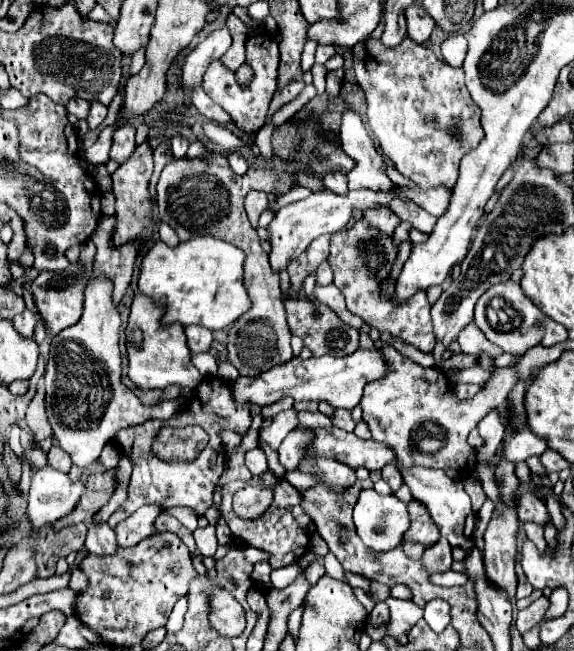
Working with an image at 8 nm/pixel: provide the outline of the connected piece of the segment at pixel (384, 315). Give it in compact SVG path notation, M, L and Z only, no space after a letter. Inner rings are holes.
M360 221L360 223L356 223L356 227L352 227L352 231L344 233L344 235L336 235L336 239L332 239L332 251L330 251L328 263L334 271L334 285L346 297L346 305L352 313L362 317L366 323L376 327L380 333L388 331L394 337L402 339L404 343L414 345L422 353L430 353L434 349L436 341L432 335L430 303L426 301L426 293L422 293L422 291L416 293L406 305L400 305L400 307L396 307L388 299L384 299L384 301L380 299L380 281L390 273L394 259L396 259L396 247L392 243L392 237L380 235L378 231L368 227L366 221ZM374 245L380 245L382 255L384 255L384 261L378 269L372 269L368 265L368 255L374 249Z

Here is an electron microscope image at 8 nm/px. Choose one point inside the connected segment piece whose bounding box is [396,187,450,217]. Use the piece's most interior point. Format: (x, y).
(434, 201)

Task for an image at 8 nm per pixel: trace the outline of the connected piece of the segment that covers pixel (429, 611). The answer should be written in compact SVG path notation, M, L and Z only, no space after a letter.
M432 599L424 607L424 619L434 631L442 631L450 623L450 605L444 599Z

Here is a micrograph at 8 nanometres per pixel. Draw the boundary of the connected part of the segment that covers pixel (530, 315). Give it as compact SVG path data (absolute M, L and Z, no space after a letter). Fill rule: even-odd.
M512 281L498 283L498 285L494 285L492 289L488 289L488 291L478 299L478 303L476 303L476 311L474 311L474 323L484 331L484 335L486 335L492 343L498 343L498 347L502 347L506 353L514 353L514 355L522 355L522 353L526 353L530 347L534 347L536 343L540 343L540 339L542 339L542 335L544 335L544 325L542 325L544 319L546 319L544 311L542 311L538 305L534 305L532 299L528 299L528 297L524 295L524 291L520 289L520 283L512 283ZM496 295L498 295L498 297L504 297L506 303L510 303L510 305L518 311L518 315L522 317L520 325L514 327L514 329L508 331L508 333L492 329L492 327L488 325L488 319L486 319L486 307L488 307L490 299L496 297Z

